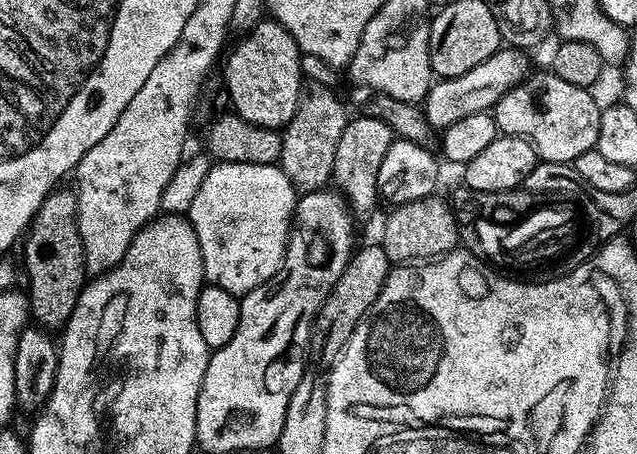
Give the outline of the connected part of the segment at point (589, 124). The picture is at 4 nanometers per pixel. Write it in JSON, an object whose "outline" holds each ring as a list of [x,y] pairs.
{"outline":[[[544,71],[528,76],[523,84],[513,87],[495,105],[493,116],[500,134],[525,139],[542,161],[574,163],[577,155],[595,148],[599,130],[599,109],[590,89],[573,87],[565,79]]]}

